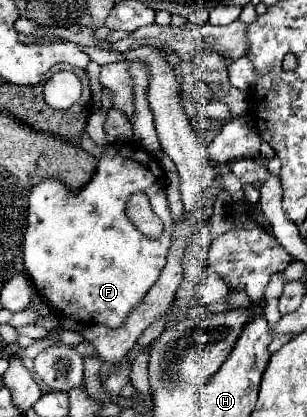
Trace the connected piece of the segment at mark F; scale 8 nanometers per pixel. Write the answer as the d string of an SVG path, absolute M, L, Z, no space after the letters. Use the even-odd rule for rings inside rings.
M118 142L104 146L104 154L98 160L96 174L92 174L92 182L84 186L84 190L68 190L64 182L56 182L56 178L46 178L44 182L32 188L28 200L28 220L24 232L24 266L28 276L32 278L38 296L46 300L46 304L64 318L74 318L86 326L104 324L110 328L120 328L128 312L134 310L148 290L160 278L162 268L166 266L166 256L172 244L172 218L166 200L164 186L164 170L138 142ZM136 192L148 196L154 214L164 224L164 234L158 240L146 238L126 216L128 198Z

